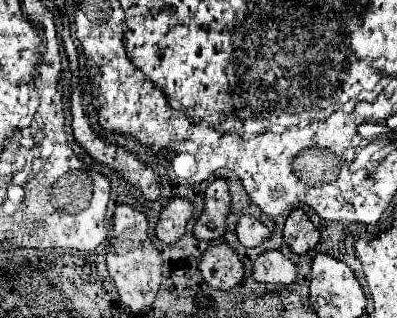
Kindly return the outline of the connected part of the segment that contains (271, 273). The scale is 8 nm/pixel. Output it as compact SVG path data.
M267 250L253 262L253 280L263 284L291 284L297 278L297 270L279 250Z

